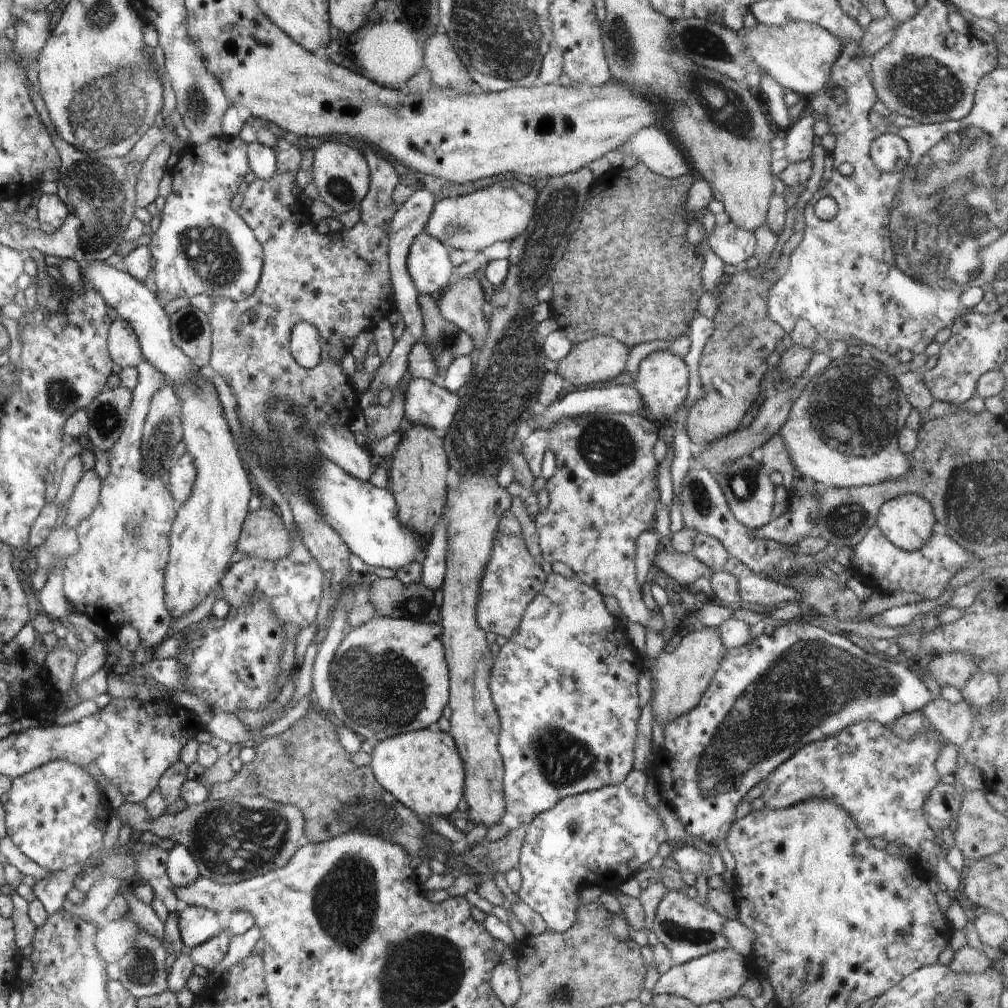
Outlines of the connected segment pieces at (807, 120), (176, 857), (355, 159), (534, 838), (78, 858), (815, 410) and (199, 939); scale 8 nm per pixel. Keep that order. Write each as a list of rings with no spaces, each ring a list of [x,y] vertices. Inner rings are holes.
[[[807,112],[787,128],[786,144],[783,149],[788,162],[797,163],[798,161],[810,160],[812,148],[815,146],[812,143],[812,140],[814,140],[813,126],[818,118],[820,117]]]
[[[176,844],[168,853],[167,873],[174,887],[185,887],[197,880],[199,870],[196,861],[185,846]]]
[[[331,139],[315,148],[312,180],[317,188],[317,197],[326,202],[332,210],[342,214],[358,207],[362,202],[371,183],[371,174],[364,155],[358,149]]]
[[[632,769],[618,784],[563,798],[554,808],[541,812],[526,826],[517,866],[522,877],[518,896],[521,902],[542,916],[547,930],[565,933],[575,923],[577,900],[580,895],[580,890],[574,890],[576,880],[594,882],[594,858],[596,858],[598,870],[606,872],[608,880],[612,878],[612,874],[630,879],[638,875],[638,868],[644,862],[650,862],[657,853],[658,847],[667,842],[663,822],[657,812],[646,802],[646,783],[646,771]]]
[[[65,760],[48,761],[38,769],[11,779],[7,795],[8,801],[4,805],[7,835],[30,860],[50,873],[78,863],[86,865],[92,854],[102,850],[111,806],[108,806],[104,792],[98,788],[98,782],[88,774],[88,768]]]
[[[848,347],[843,355],[839,356],[837,359],[832,359],[830,364],[818,372],[816,375],[812,376],[809,382],[801,390],[801,393],[796,395],[796,400],[794,400],[791,406],[791,411],[789,412],[788,420],[785,425],[779,430],[779,435],[782,437],[784,446],[789,452],[789,458],[794,462],[794,466],[797,468],[797,475],[800,475],[804,480],[811,480],[816,484],[820,484],[825,487],[861,487],[864,485],[875,485],[879,482],[896,480],[900,477],[905,477],[906,473],[909,473],[910,456],[905,455],[899,447],[898,437],[902,428],[904,428],[904,423],[906,417],[909,415],[912,406],[908,402],[904,391],[900,388],[900,385],[892,377],[892,372],[880,365],[876,361],[864,360],[861,356],[848,356]]]
[[[187,905],[178,913],[178,918],[183,946],[189,950],[204,944],[224,930],[218,914],[206,907]]]

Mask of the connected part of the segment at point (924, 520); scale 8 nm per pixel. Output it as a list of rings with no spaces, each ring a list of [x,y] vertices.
[[[900,495],[882,504],[877,516],[879,529],[888,540],[905,551],[917,551],[925,545],[939,524],[931,504],[920,495]]]

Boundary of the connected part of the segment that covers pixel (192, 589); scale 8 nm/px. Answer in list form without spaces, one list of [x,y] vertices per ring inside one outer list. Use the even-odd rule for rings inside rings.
[[[212,382],[203,383],[198,391],[189,383],[173,385],[181,404],[181,423],[183,439],[187,452],[195,462],[197,479],[194,483],[190,498],[175,511],[171,533],[169,534],[169,559],[165,570],[165,601],[166,608],[172,612],[174,620],[194,610],[208,594],[212,594],[219,586],[219,582],[230,568],[230,558],[237,551],[237,540],[246,515],[249,513],[249,500],[254,494],[250,489],[248,468],[241,460],[237,443],[232,438],[228,423],[224,418],[223,408],[218,399]]]

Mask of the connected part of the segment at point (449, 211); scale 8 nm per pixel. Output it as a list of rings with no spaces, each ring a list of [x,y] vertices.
[[[511,178],[465,196],[436,199],[423,231],[449,250],[480,252],[498,240],[511,242],[526,230],[535,206],[536,192],[533,186]]]

